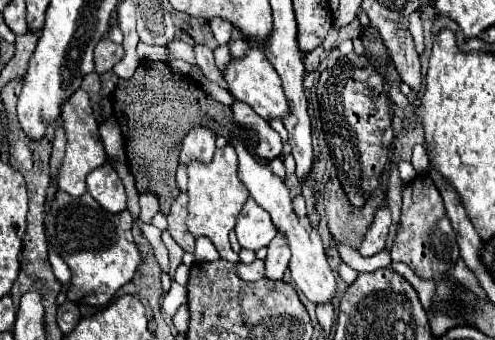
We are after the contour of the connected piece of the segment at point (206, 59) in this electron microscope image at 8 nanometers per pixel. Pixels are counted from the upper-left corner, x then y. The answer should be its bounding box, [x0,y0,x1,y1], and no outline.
[193,45,227,87]

